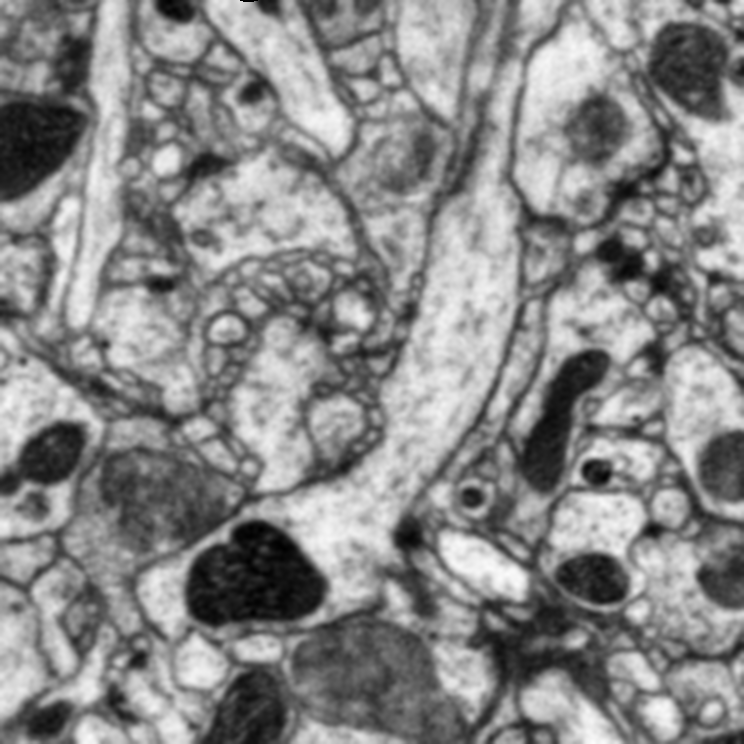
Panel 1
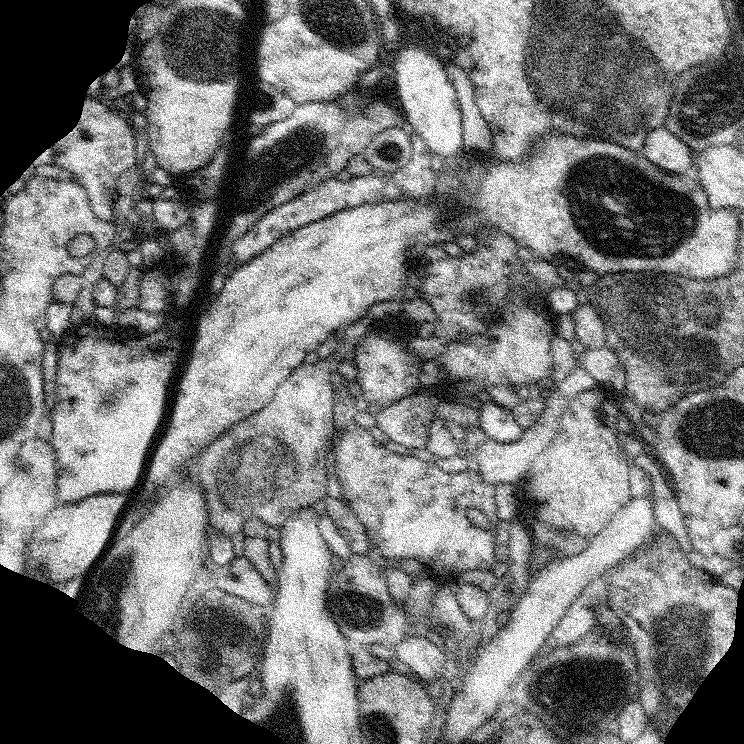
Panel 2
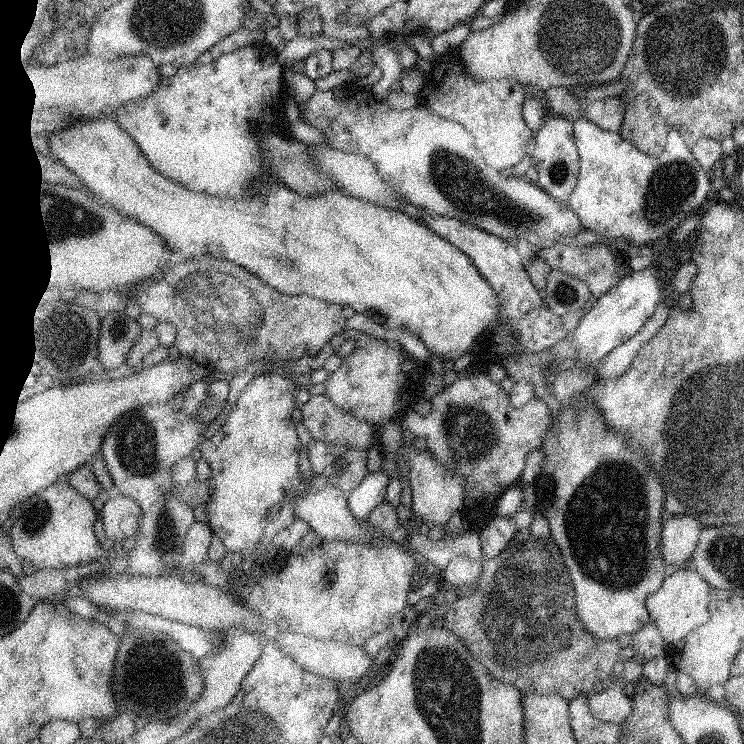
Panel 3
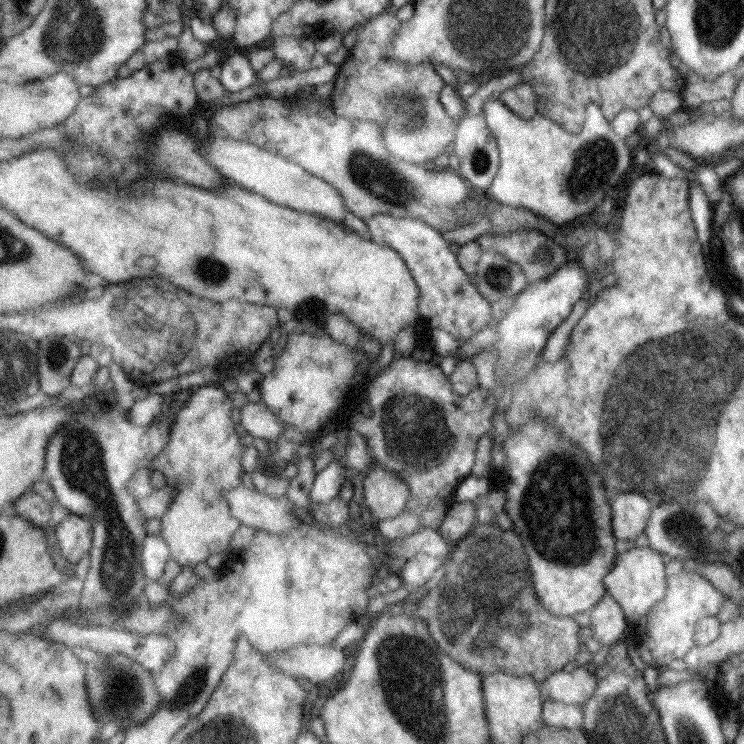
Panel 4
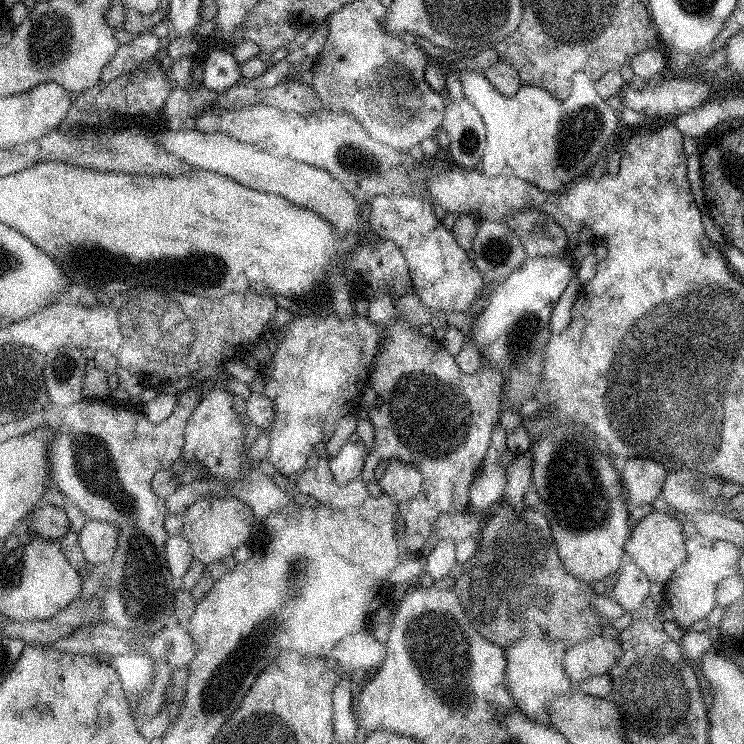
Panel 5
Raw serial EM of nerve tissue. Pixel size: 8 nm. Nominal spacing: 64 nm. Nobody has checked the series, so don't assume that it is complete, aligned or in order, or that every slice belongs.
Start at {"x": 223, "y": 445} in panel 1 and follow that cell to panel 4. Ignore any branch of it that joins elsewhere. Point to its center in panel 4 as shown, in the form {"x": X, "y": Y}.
{"x": 463, "y": 518}

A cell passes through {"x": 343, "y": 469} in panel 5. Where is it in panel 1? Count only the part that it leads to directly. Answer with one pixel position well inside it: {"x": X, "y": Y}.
{"x": 227, "y": 331}

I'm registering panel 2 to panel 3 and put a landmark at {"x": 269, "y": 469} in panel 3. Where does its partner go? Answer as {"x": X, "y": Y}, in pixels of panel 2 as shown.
{"x": 430, "y": 498}

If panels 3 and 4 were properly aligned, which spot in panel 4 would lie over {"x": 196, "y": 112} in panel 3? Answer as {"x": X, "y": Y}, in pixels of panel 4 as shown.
{"x": 116, "y": 129}

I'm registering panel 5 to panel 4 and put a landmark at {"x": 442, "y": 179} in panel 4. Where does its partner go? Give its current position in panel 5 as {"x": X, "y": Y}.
{"x": 434, "y": 159}

